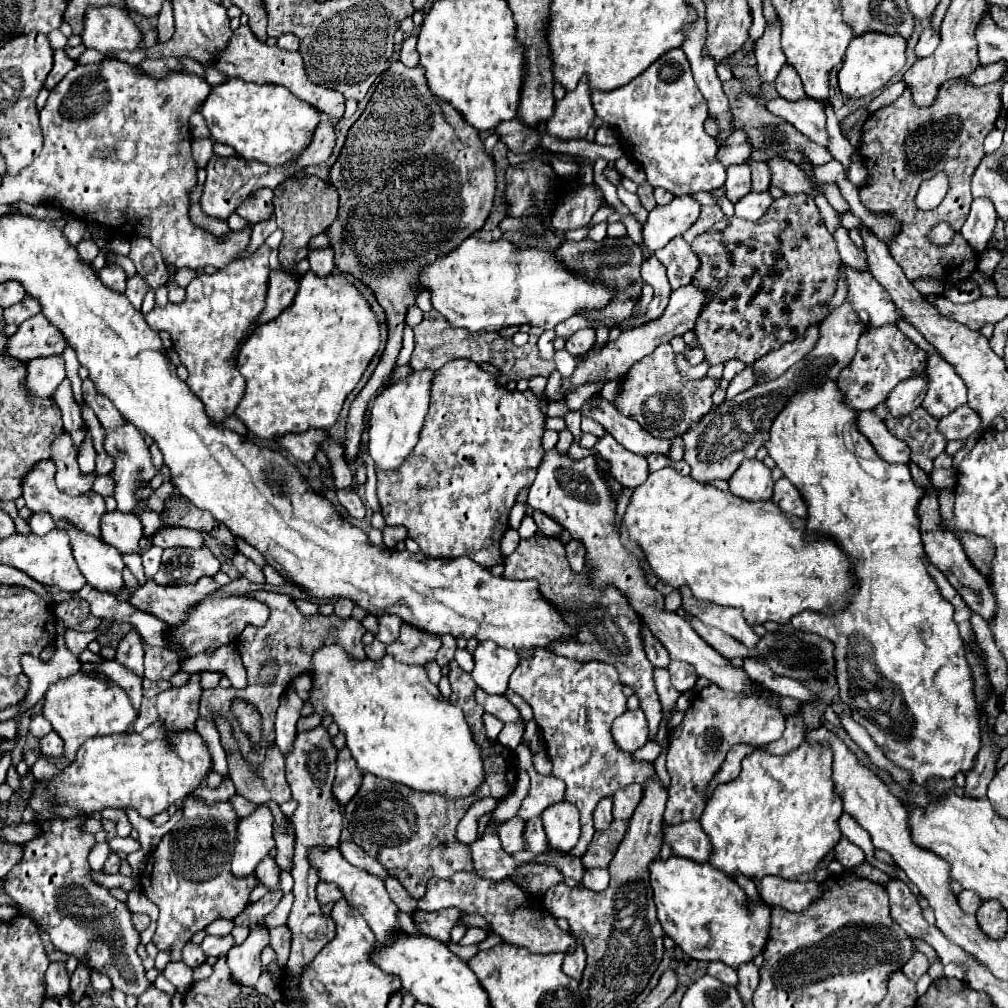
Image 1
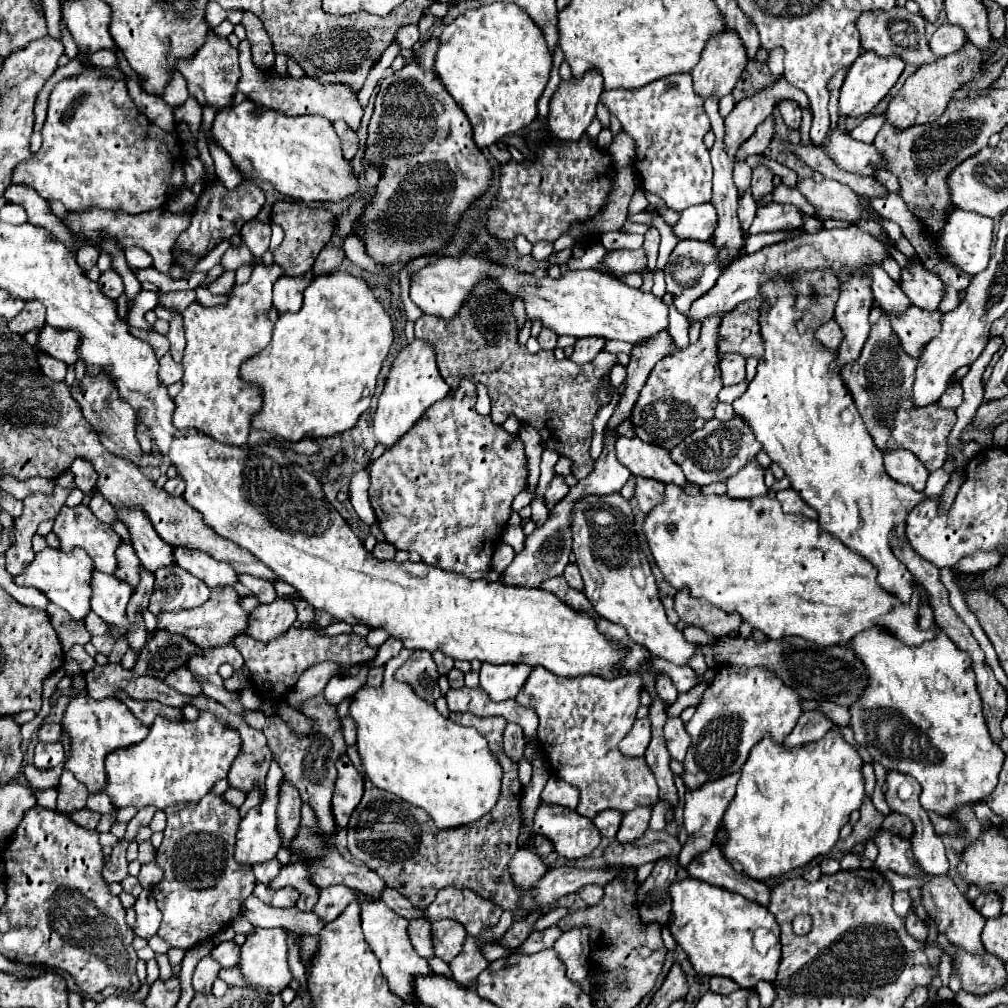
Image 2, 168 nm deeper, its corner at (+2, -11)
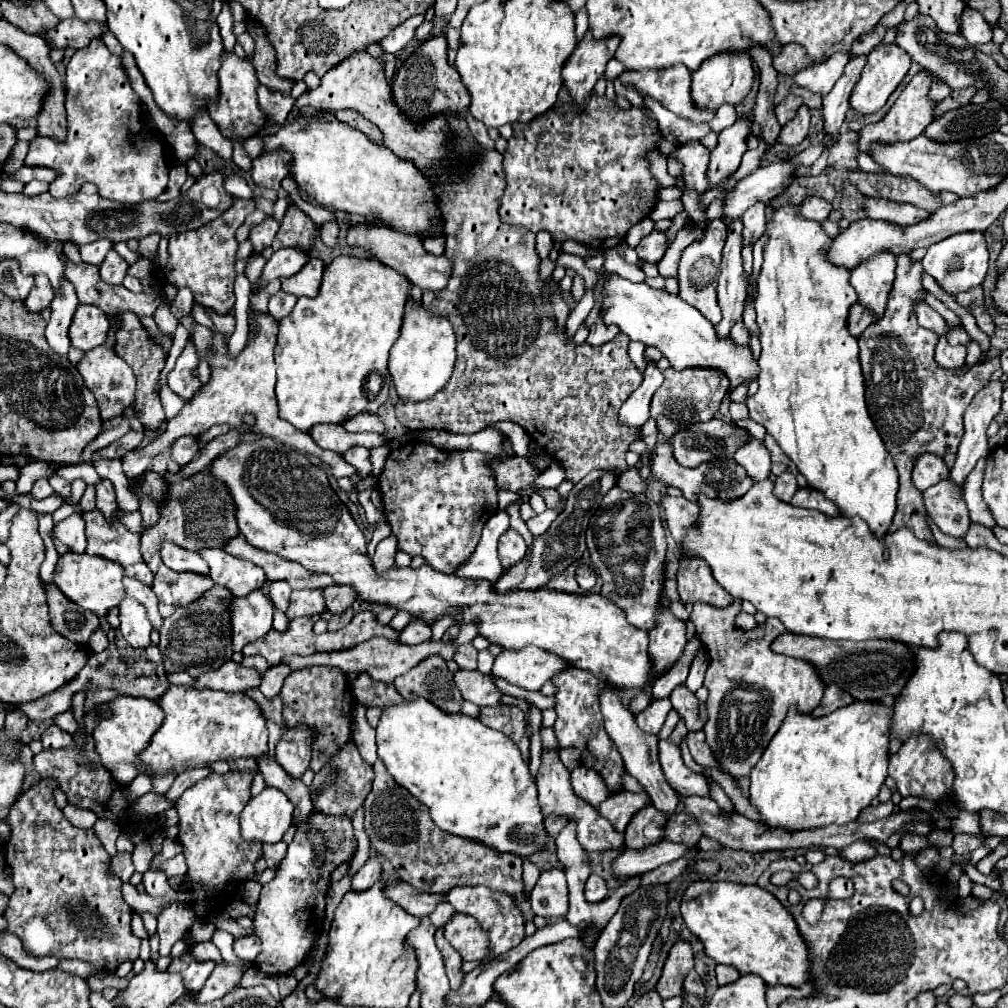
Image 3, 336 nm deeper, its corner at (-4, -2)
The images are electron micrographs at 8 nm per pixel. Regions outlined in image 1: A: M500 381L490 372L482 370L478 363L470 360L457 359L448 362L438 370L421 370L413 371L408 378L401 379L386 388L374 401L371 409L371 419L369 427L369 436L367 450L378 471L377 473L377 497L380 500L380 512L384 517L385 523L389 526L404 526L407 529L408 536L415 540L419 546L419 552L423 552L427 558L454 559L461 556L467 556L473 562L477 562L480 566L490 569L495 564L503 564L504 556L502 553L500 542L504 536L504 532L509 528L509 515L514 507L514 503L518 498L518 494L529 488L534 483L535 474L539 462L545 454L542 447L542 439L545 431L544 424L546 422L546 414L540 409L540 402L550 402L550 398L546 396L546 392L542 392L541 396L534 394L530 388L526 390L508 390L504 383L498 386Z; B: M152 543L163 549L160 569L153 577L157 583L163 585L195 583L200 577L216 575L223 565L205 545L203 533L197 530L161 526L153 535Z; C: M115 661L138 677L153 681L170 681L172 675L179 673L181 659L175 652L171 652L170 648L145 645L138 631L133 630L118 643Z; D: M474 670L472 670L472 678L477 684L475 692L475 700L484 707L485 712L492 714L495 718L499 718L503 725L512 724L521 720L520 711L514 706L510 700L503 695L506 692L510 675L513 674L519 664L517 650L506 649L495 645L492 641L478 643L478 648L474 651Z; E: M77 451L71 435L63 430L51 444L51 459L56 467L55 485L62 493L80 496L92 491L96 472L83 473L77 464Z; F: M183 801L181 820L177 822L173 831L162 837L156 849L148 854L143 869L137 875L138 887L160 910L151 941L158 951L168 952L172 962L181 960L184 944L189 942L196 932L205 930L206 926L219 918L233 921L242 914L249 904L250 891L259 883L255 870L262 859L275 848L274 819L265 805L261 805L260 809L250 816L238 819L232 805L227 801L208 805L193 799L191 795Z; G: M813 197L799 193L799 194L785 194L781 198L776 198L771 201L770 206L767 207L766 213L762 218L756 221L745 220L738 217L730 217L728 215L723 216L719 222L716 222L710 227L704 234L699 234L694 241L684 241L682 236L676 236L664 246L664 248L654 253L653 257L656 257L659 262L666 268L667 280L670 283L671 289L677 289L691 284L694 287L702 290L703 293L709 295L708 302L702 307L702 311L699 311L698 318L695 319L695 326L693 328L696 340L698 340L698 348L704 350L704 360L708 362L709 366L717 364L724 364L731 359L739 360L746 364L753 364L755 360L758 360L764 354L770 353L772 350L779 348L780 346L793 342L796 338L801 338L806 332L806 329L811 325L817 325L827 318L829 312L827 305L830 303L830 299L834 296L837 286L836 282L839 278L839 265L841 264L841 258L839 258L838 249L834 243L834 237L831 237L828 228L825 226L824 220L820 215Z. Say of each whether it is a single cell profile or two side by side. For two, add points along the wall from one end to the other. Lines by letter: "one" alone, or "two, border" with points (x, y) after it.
A: two, border (435, 371), (429, 385), (428, 409), (417, 441), (398, 467), (388, 472), (378, 472)
B: two, border (205, 545), (197, 547), (174, 545), (163, 549)
C: two, border (145, 645), (142, 661), (144, 668), (143, 676)
D: two, border (477, 688), (479, 687), (491, 694), (502, 695)
E: one
F: two, border (239, 819), (234, 846), (230, 855), (230, 870), (236, 877), (254, 875)
G: two, border (690, 242), (689, 246), (698, 261), (697, 270), (690, 283)

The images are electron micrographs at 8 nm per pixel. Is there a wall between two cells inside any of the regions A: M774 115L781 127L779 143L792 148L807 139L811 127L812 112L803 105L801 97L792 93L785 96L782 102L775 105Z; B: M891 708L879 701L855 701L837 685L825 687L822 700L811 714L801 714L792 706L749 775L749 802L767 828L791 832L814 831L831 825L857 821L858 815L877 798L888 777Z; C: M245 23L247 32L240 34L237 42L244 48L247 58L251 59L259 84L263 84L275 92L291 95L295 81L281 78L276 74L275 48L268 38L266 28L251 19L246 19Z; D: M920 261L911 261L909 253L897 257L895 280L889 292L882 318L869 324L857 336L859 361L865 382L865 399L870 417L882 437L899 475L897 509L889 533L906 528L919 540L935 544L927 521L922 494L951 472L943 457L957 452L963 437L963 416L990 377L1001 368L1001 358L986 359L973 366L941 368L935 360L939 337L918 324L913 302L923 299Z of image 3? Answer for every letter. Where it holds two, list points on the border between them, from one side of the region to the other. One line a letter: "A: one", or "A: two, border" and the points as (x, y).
A: two, border (803, 105), (793, 116), (781, 127)
B: two, border (854, 701), (837, 707), (830, 713), (820, 717), (810, 715)
C: two, border (247, 32), (254, 42), (254, 51), (251, 58)
D: two, border (942, 457), (934, 453), (923, 452), (912, 460), (910, 469), (911, 483), (923, 492)

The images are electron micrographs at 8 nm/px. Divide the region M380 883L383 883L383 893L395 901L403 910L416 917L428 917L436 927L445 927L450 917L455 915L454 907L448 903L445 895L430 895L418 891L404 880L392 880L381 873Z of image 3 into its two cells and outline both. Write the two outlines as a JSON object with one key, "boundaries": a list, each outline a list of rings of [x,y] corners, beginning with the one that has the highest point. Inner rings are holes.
{"boundaries":[[[[381,873],[380,883],[383,883],[383,893],[387,898],[395,901],[403,910],[416,917],[428,917],[430,911],[439,901],[447,901],[445,895],[430,895],[418,891],[404,880],[392,880]]],[[[439,901],[435,903],[435,907],[428,914],[428,919],[437,929],[438,927],[445,927],[445,924],[453,915],[455,915],[454,907],[448,901]]]]}

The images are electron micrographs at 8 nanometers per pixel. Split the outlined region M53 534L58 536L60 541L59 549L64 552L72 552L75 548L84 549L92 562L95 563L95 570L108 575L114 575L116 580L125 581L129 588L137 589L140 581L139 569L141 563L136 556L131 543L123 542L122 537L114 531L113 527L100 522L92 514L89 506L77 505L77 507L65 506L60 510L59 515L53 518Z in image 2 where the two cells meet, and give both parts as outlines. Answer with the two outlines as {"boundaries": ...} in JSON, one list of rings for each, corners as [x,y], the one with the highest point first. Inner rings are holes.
{"boundaries":[[[[77,505],[77,507],[65,506],[60,510],[59,515],[53,518],[53,534],[58,536],[60,541],[59,549],[64,552],[72,552],[75,548],[84,549],[92,562],[95,563],[95,570],[108,575],[114,575],[119,568],[116,551],[123,545],[123,540],[113,527],[100,522],[92,514],[89,506]]],[[[123,542],[123,545],[120,545],[116,551],[116,557],[119,568],[114,572],[114,577],[116,580],[125,581],[125,584],[135,591],[141,578],[139,575],[141,563],[131,543]]]]}

